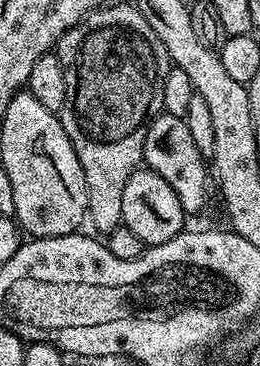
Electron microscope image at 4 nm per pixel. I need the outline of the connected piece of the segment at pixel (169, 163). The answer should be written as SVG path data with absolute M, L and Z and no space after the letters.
M164 112L157 114L147 128L143 152L144 165L159 176L163 176L163 180L167 180L171 188L175 188L175 196L179 196L179 204L183 204L186 215L193 216L208 204L211 170L207 165L206 155L195 145L195 139L192 138L184 118Z

